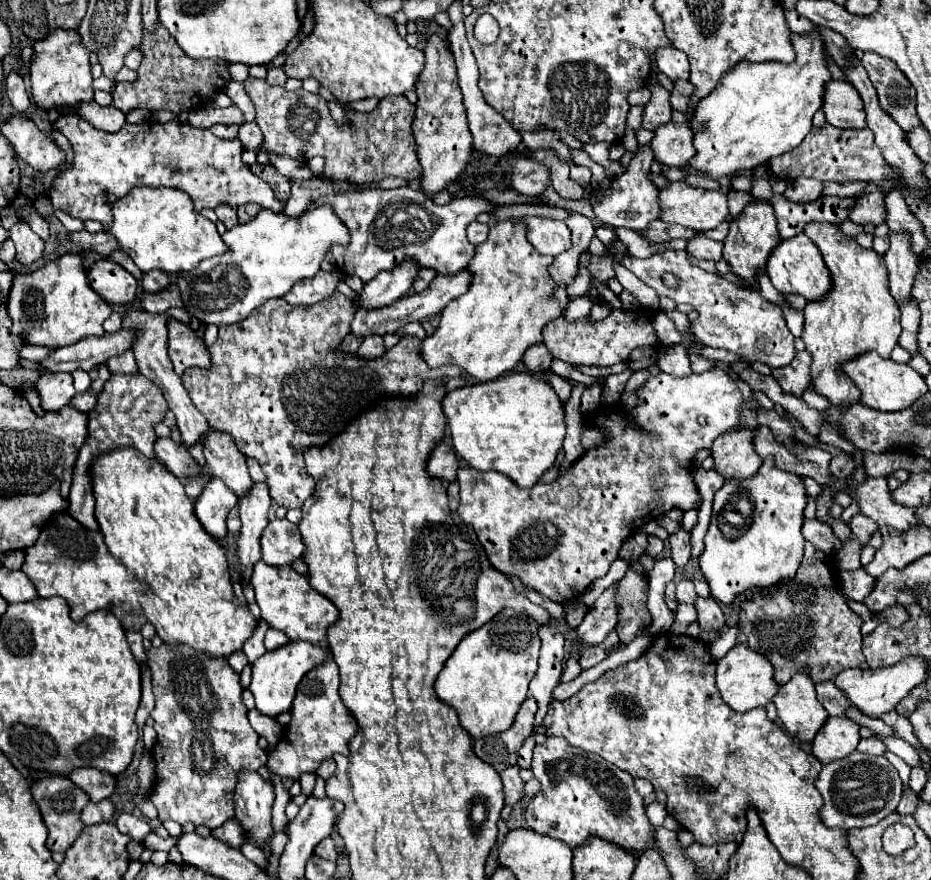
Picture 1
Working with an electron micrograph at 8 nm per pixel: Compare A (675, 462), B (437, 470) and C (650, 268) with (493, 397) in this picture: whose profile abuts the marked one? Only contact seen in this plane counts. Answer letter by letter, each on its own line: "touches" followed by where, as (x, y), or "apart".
A: touches (504, 475)
B: touches (454, 449)
C: apart

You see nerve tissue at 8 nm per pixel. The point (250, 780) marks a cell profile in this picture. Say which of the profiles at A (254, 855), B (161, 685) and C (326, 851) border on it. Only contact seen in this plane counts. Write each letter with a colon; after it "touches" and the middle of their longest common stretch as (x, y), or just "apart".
A: touches (251, 843)
B: touches (236, 784)
C: apart

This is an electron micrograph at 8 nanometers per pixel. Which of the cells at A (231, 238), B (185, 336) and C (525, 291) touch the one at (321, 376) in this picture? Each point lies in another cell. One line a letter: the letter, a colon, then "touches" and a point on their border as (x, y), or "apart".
A: touches (251, 311)
B: touches (200, 367)
C: touches (419, 350)

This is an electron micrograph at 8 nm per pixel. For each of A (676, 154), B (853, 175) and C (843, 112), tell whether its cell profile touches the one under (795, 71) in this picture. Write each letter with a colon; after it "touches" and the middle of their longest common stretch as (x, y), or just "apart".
A: touches (694, 148)
B: touches (791, 149)
C: touches (824, 93)

